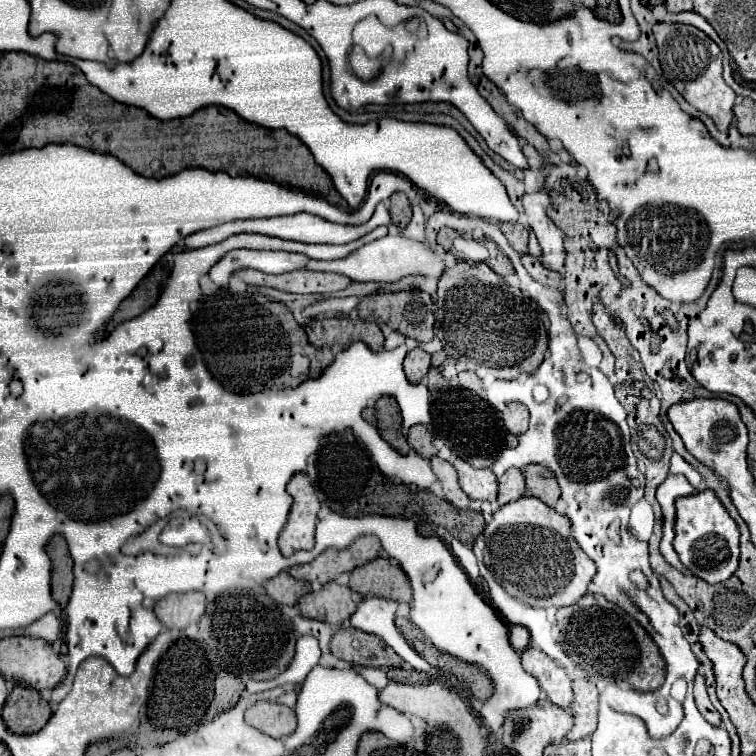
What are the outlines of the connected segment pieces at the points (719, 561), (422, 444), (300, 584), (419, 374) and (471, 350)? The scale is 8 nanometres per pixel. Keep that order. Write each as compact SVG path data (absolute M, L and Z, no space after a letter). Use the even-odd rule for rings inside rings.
M701 491L675 501L677 521L675 521L675 539L673 547L681 563L699 579L707 583L727 581L739 563L739 529L729 517L721 501L713 491Z
M415 425L409 429L409 437L407 437L409 445L421 455L431 459L433 455L437 455L437 449L433 445L433 435L429 433L429 429L425 425Z
M283 571L283 573L279 573L279 577L267 581L265 589L267 589L267 595L271 599L275 599L277 603L281 603L281 605L297 605L297 601L303 595L311 593L311 583L293 579L287 571Z
M413 349L407 353L405 357L405 363L403 363L403 369L405 369L405 375L407 375L407 381L409 383L421 383L421 379L427 375L429 371L429 363L431 363L431 357L421 351L421 349Z
M459 261L455 267L443 271L439 279L437 301L435 301L435 335L443 343L447 355L457 359L467 371L473 371L477 377L485 377L485 373L489 373L495 377L499 375L503 379L509 379L511 375L513 377L531 375L541 365L549 343L539 305L535 305L519 289L509 287L503 281L503 277L499 277L485 263L469 265L465 261ZM471 309L473 313L477 313L477 317L471 319L471 325L467 325L467 313Z

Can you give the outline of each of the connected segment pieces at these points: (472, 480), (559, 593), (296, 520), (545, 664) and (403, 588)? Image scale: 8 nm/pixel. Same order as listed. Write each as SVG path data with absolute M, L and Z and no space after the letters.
M457 459L453 467L457 469L461 489L469 495L469 499L493 501L497 497L497 477L491 469L475 469L463 459Z
M521 497L493 513L493 521L483 531L487 545L483 561L495 573L495 581L515 599L521 599L531 607L571 607L587 593L587 585L595 575L595 563L575 543L569 529L571 521L567 521L567 517L547 507L537 497Z
M297 473L289 485L287 493L293 497L289 519L279 537L279 549L283 555L291 555L299 549L309 551L315 545L315 523L319 513L319 499L315 497L313 485L305 473Z
M533 647L523 651L521 659L523 659L523 669L539 681L541 689L547 693L551 703L555 703L563 709L567 709L573 703L571 681L563 667L555 665L545 653L541 653L539 649L533 649Z
M377 557L351 573L349 587L363 597L385 597L411 603L411 585L403 569L385 557Z

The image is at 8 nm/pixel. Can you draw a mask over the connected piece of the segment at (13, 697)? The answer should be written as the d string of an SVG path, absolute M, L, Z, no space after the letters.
M15 687L3 707L3 723L17 735L37 733L51 717L51 705L35 691Z

